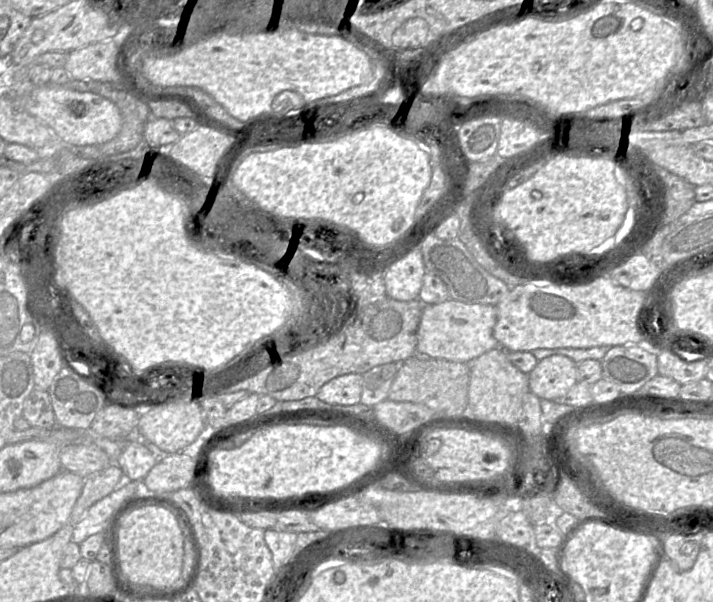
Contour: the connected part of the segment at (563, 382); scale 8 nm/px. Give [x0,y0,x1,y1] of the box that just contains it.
[528,355,577,400]

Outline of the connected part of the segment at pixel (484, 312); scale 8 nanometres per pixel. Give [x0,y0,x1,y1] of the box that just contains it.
[417,299,500,362]

